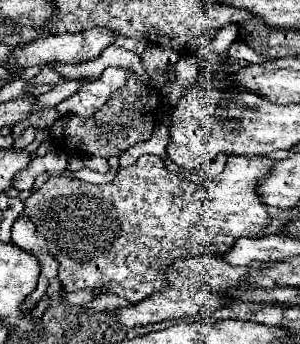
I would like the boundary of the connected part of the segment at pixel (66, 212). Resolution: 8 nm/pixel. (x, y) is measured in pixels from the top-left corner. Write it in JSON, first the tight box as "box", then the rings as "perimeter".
{"box":[24,155,276,303],"perimeter":[[[142,155],[134,165],[126,167],[126,169],[118,169],[116,179],[106,183],[106,185],[92,185],[92,183],[84,183],[80,179],[72,179],[72,177],[50,177],[36,193],[32,193],[26,201],[24,201],[24,215],[30,215],[32,221],[36,223],[36,227],[40,227],[40,231],[46,235],[48,239],[48,249],[52,251],[52,255],[56,255],[60,269],[58,269],[58,277],[62,281],[64,291],[78,291],[78,289],[94,289],[94,287],[102,287],[106,291],[112,291],[124,299],[128,299],[130,303],[140,303],[142,299],[150,297],[152,293],[162,291],[168,285],[168,267],[172,265],[172,261],[176,259],[186,259],[186,257],[200,257],[200,255],[224,255],[232,249],[232,245],[236,243],[236,239],[240,237],[260,237],[264,233],[264,229],[270,225],[270,213],[268,207],[264,205],[260,193],[256,191],[260,179],[272,169],[276,161],[268,159],[268,157],[228,157],[224,171],[218,177],[206,179],[202,185],[190,183],[174,173],[170,173],[164,167],[164,161],[156,155]]]}

